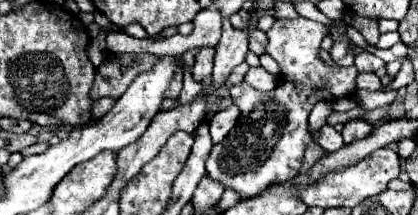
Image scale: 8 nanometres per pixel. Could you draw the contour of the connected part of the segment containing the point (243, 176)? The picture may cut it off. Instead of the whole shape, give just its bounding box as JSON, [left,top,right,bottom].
[208,16,356,198]

